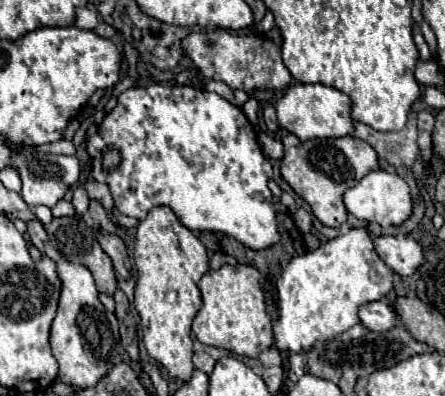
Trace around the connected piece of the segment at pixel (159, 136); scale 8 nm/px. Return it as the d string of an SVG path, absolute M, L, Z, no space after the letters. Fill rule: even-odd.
M152 83L148 87L130 87L118 95L116 107L104 117L98 133L88 139L86 151L90 155L92 177L110 187L114 207L122 215L142 221L150 209L166 205L194 233L224 233L250 249L266 249L278 241L276 211L268 189L268 181L272 179L270 159L264 157L258 137L242 109L216 93L192 85L162 87ZM106 147L116 147L122 153L120 167L112 171L100 169L100 151Z

